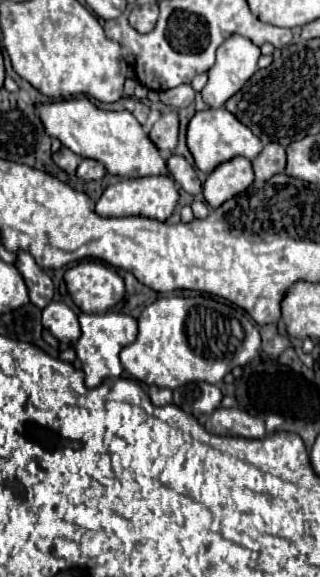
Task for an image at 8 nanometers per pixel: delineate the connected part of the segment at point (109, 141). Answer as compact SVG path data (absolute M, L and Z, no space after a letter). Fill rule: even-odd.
M86 97L62 99L46 105L36 105L46 133L62 141L64 147L84 159L100 161L108 173L120 177L168 175L166 161L160 149L148 139L148 133L130 111L100 111Z

